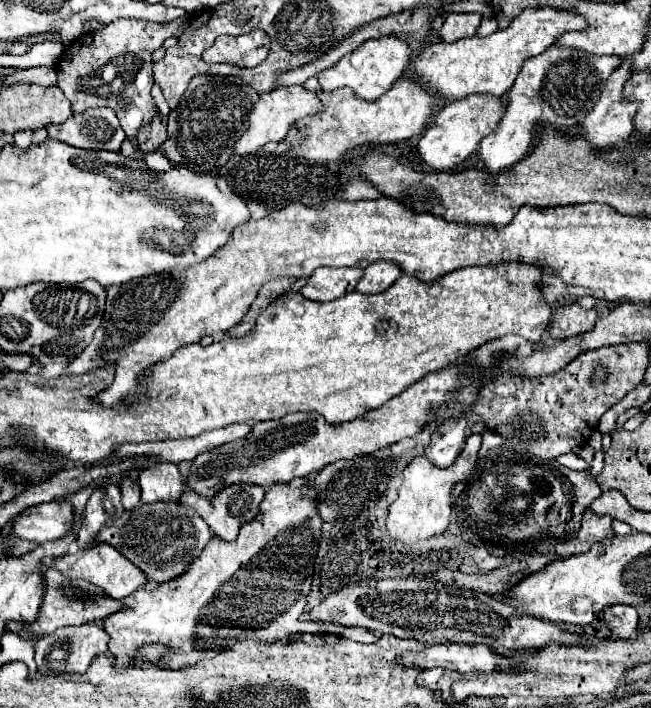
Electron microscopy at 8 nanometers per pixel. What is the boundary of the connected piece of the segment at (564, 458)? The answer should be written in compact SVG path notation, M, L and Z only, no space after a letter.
M570 452L559 456L556 459L561 465L568 467L574 471L582 471L588 468L588 464L579 456L577 457L574 453Z

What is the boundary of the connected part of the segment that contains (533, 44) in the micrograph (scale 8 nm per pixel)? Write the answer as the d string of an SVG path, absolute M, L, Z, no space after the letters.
M536 7L522 11L508 29L500 29L488 37L468 37L454 43L436 43L424 49L416 57L416 75L422 81L428 81L432 89L446 99L464 99L474 93L490 93L504 97L512 83L516 81L526 59L540 55L556 39L568 31L582 31L586 19L574 9L562 7Z

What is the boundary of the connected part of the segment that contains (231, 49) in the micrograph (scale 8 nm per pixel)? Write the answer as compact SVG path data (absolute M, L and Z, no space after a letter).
M250 31L244 35L224 35L218 37L216 43L204 51L206 63L234 63L240 67L256 67L260 65L270 51L270 39L264 31Z

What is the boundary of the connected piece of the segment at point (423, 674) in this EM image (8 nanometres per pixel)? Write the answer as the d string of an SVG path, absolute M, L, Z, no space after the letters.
M428 669L428 671L420 671L416 683L418 685L424 685L424 687L430 687L430 689L436 689L436 683L438 679L442 677L442 669Z

